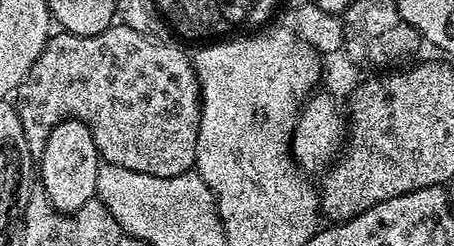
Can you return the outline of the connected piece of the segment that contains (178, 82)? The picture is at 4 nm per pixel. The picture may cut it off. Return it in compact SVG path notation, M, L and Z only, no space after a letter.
M114 23L111 27L95 35L75 35L64 31L56 32L48 39L41 56L34 62L32 69L23 79L22 85L17 92L17 110L22 125L22 132L25 134L26 145L29 147L33 159L42 158L45 142L48 141L49 133L55 128L59 121L65 119L77 119L89 128L93 133L94 143L97 145L100 158L104 162L119 165L134 172L147 173L150 176L173 177L181 176L194 168L196 159L197 133L200 123L200 105L202 99L199 93L199 82L196 79L195 66L189 55L185 55L177 45L158 44L157 42L137 33L120 23Z

